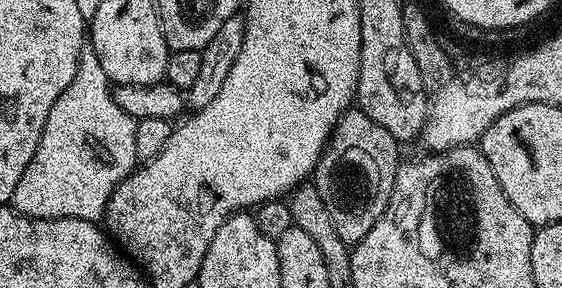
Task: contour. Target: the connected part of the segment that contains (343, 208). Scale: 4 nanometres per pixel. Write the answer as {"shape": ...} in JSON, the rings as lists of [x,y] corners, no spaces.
{"shape":[[[348,107],[337,119],[331,140],[315,164],[313,182],[319,192],[319,201],[331,220],[332,231],[347,247],[363,241],[385,211],[401,164],[399,149],[400,142],[395,141],[381,123],[373,123],[361,108]]]}

